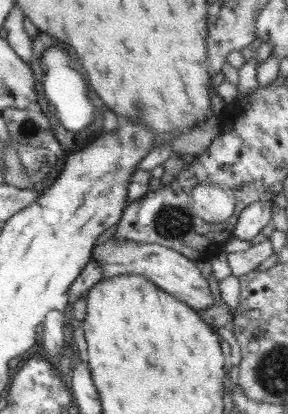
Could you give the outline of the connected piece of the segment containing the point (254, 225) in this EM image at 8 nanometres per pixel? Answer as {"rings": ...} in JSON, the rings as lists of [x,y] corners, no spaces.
{"rings":[[[255,201],[248,205],[238,217],[232,235],[241,241],[250,242],[256,235],[261,233],[261,229],[272,223],[271,209],[269,201]]]}

